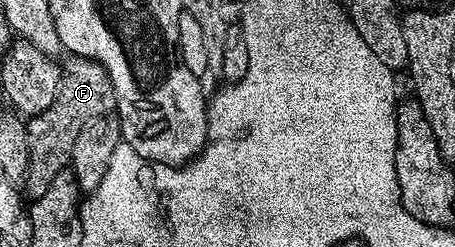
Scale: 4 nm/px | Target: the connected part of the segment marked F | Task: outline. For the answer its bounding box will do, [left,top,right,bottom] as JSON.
[25,56,115,199]

